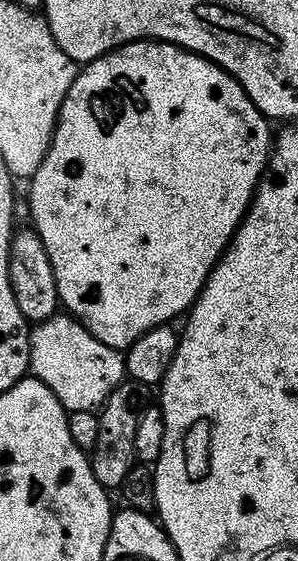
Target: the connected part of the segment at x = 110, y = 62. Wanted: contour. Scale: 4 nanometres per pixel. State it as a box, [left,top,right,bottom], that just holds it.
[29,40,273,350]

